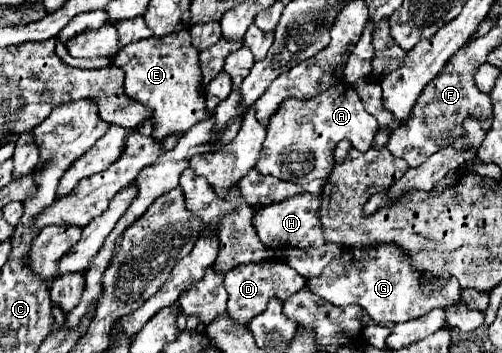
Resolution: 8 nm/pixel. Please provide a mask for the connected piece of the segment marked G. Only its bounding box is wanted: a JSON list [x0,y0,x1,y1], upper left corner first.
[310,246,482,332]

